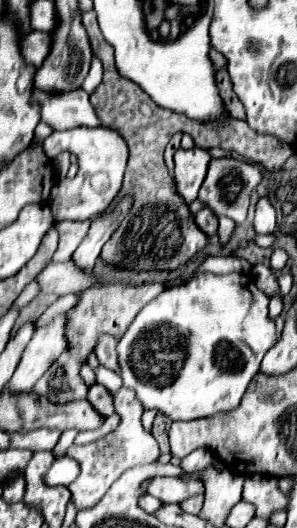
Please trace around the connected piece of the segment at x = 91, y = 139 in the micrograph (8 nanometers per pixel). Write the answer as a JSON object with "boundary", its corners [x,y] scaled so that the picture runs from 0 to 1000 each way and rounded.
{"boundary":[[[259,241],[246,248],[185,248],[185,252],[172,252],[145,269],[145,282],[152,292],[175,303],[202,290],[232,286],[266,305],[259,331],[239,343],[205,343],[205,347],[185,350],[185,358],[172,358],[165,392],[172,392],[178,407],[185,407],[185,419],[212,419],[212,415],[320,415],[327,407],[340,407],[354,400],[354,392],[380,381],[380,373],[407,358],[414,328],[421,328],[421,316],[428,316],[428,294],[434,294],[414,256],[401,256],[394,248],[367,248],[367,241]]]}

